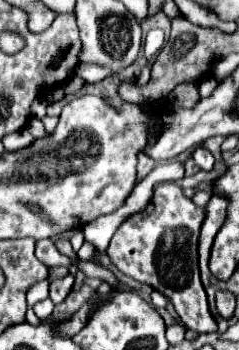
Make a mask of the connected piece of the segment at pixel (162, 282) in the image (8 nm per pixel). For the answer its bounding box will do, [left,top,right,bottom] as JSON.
[107,183,217,333]

